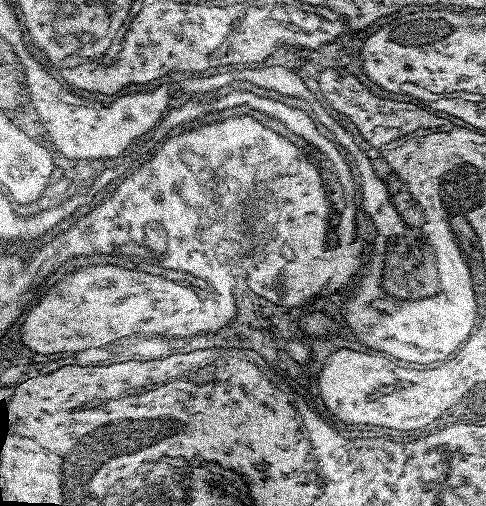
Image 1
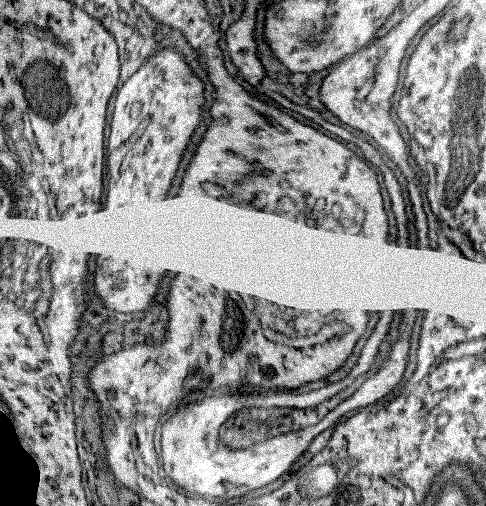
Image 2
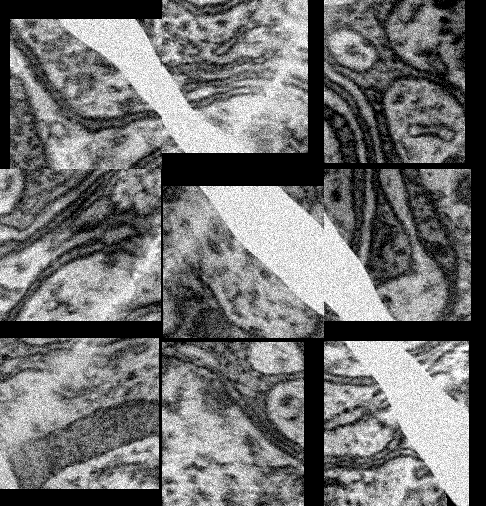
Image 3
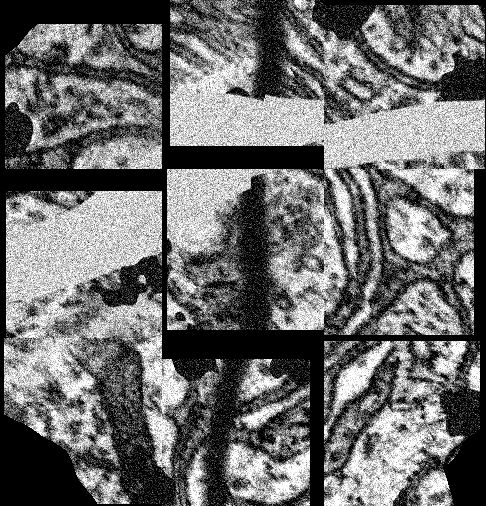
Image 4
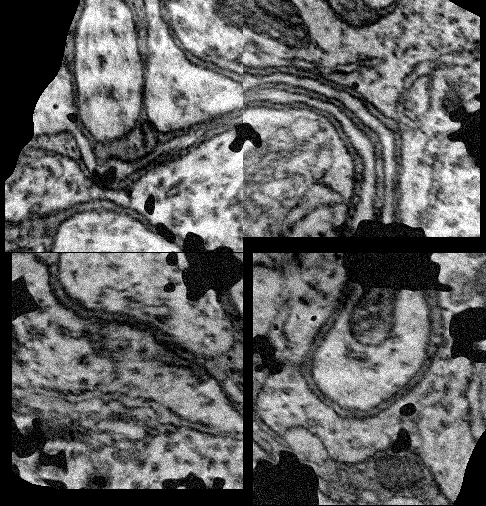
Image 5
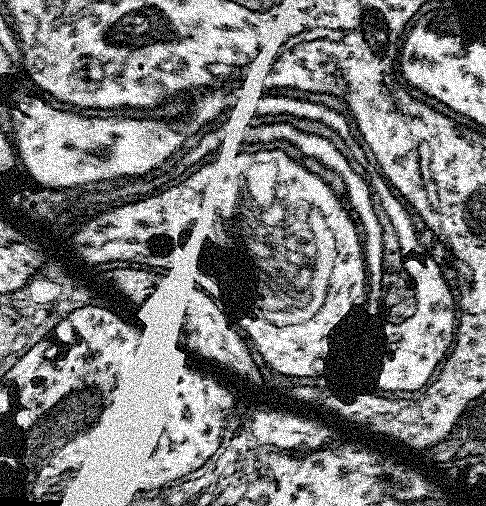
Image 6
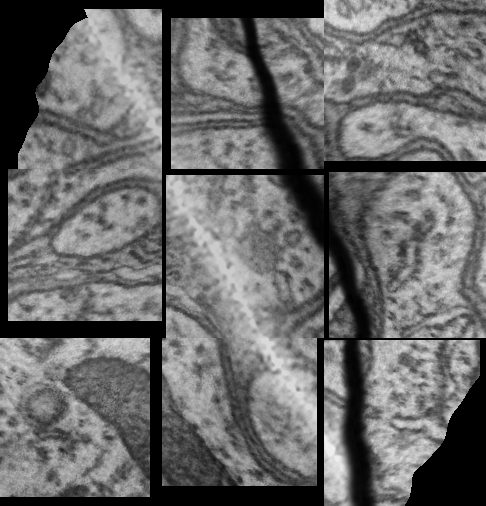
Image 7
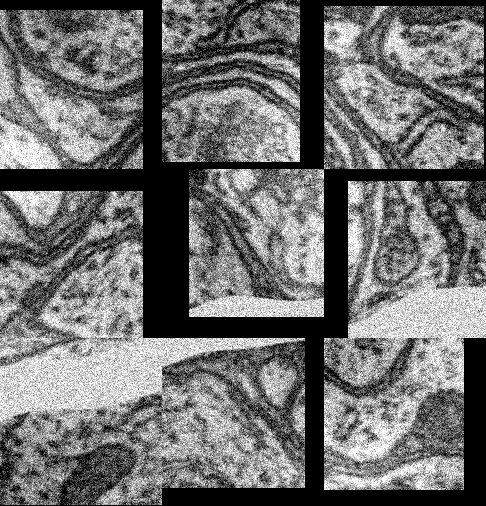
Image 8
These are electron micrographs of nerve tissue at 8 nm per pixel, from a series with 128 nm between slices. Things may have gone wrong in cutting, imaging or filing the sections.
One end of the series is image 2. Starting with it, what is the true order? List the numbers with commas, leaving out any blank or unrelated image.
2, 5, 6, 8, 1, 3, 4, 7

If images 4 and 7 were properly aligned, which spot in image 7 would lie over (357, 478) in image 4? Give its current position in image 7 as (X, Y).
(393, 372)

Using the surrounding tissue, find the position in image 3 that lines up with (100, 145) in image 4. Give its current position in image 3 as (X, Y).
(24, 311)

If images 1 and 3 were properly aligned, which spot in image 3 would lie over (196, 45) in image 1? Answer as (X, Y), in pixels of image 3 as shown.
(206, 45)

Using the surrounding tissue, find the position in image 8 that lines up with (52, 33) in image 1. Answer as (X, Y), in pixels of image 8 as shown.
(42, 20)

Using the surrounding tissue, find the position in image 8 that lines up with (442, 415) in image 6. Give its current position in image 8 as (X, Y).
(403, 406)

